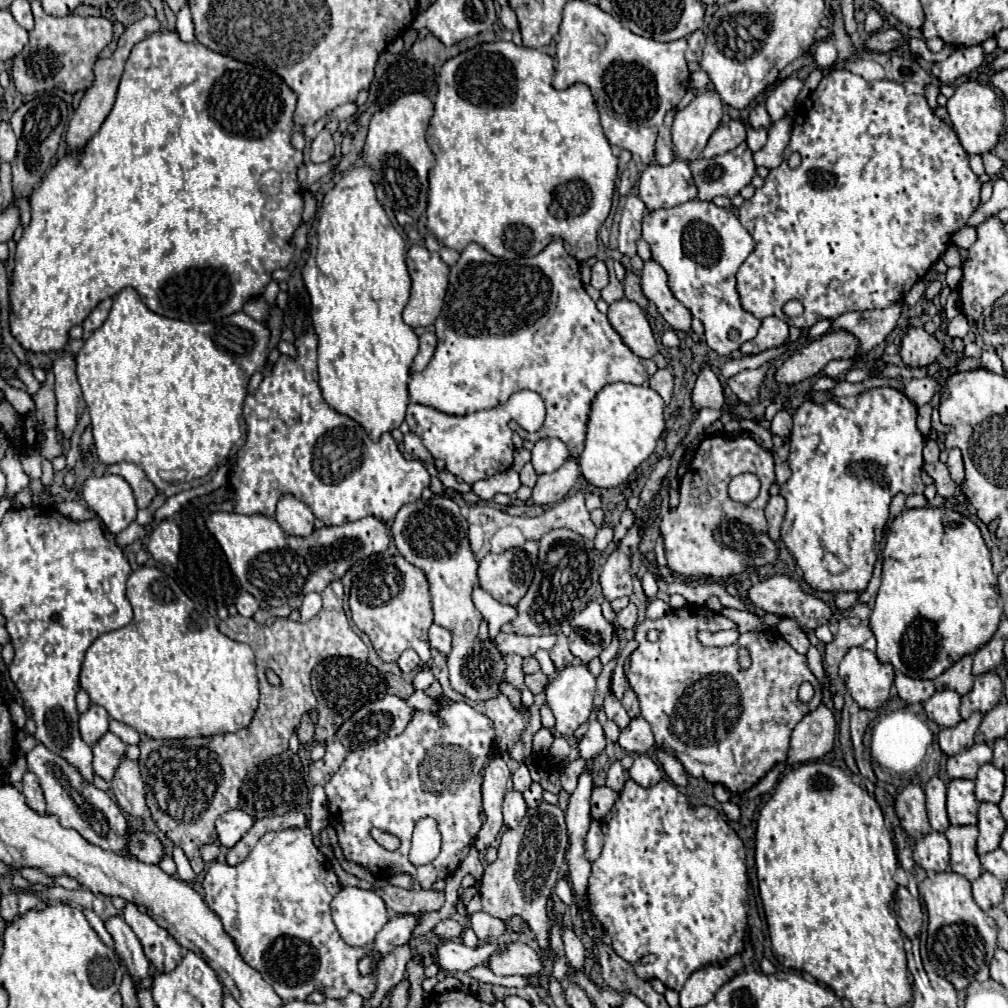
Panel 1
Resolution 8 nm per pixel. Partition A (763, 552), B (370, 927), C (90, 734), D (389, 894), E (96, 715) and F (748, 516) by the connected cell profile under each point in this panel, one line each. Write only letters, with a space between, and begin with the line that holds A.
A F
B
C E
D

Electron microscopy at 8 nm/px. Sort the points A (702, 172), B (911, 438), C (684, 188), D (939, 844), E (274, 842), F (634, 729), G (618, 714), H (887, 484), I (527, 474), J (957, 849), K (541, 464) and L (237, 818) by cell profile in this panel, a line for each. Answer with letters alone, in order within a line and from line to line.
A
B H
C
D
E
F
G
I
J
K
L

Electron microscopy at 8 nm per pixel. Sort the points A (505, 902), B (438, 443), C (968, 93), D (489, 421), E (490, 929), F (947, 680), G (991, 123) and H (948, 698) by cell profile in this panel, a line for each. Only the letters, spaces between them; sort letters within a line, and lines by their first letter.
A
B D
C G
E
F
H

